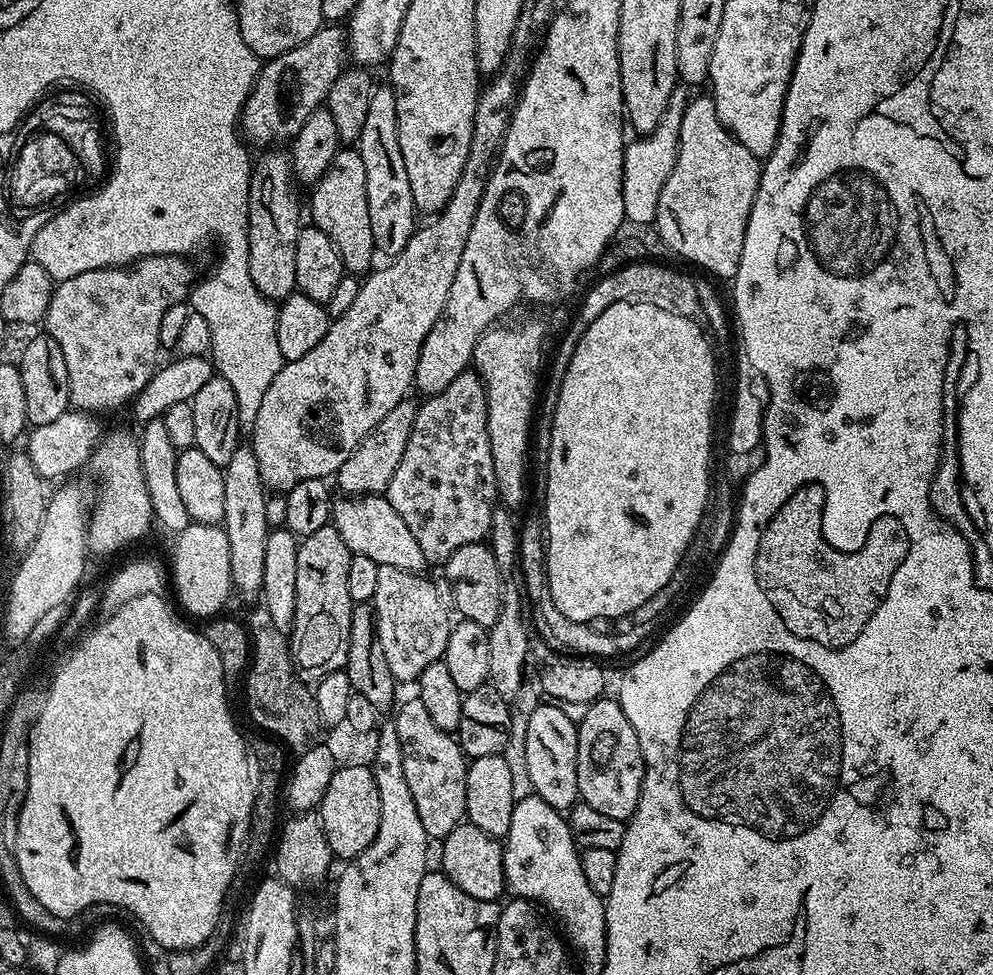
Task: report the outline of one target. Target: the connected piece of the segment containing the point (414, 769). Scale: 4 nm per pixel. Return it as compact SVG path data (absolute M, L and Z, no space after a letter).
M418 698L402 704L395 709L397 712L394 717L402 750L402 774L406 774L406 786L410 786L410 795L414 798L414 807L418 809L422 830L426 830L429 841L440 842L450 834L450 830L465 823L468 814L466 774L470 760L460 749L459 739L435 725L434 718L430 718L426 706L422 706Z

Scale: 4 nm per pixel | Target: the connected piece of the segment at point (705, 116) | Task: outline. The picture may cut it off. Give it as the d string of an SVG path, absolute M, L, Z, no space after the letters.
M693 95L682 116L678 158L662 194L654 221L655 231L664 240L664 248L673 248L684 260L731 281L742 258L746 222L758 194L761 157L750 154L746 146L732 136L716 113L711 95Z

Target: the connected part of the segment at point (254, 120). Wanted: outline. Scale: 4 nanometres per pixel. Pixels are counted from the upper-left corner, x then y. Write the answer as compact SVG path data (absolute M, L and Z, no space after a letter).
M322 26L304 44L267 61L240 111L238 128L243 139L249 145L257 144L260 150L279 145L279 140L291 141L302 130L302 122L327 101L330 86L345 64L346 32L340 26Z

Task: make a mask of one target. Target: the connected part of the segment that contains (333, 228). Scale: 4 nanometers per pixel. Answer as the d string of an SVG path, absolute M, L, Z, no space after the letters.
M352 146L341 147L332 167L324 173L324 177L315 184L311 192L311 223L322 230L322 234L326 234L330 242L334 242L344 263L345 273L367 273L373 267L372 256L375 257L377 251L374 233L370 230L370 210L366 207L366 166L362 166L359 151Z

